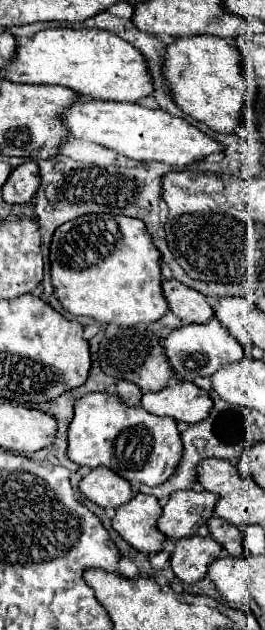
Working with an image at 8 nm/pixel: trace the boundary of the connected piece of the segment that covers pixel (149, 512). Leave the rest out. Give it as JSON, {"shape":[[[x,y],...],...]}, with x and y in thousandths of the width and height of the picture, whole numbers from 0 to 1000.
{"shape":[[[513,783],[483,798],[438,808],[423,837],[513,875],[581,881],[611,875],[611,859],[626,856],[589,837],[604,814],[611,805],[581,786]]]}

